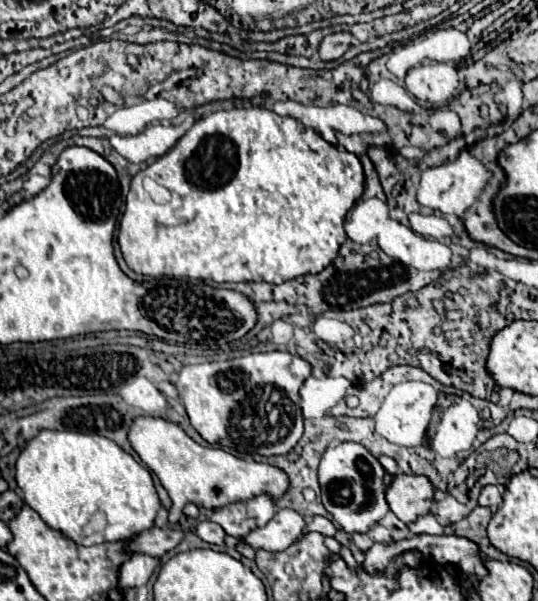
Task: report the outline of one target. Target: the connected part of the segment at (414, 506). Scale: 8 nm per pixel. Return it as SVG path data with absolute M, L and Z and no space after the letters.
M396 474L386 492L386 500L390 504L390 510L402 522L410 524L418 516L430 514L434 502L434 486L426 476Z

